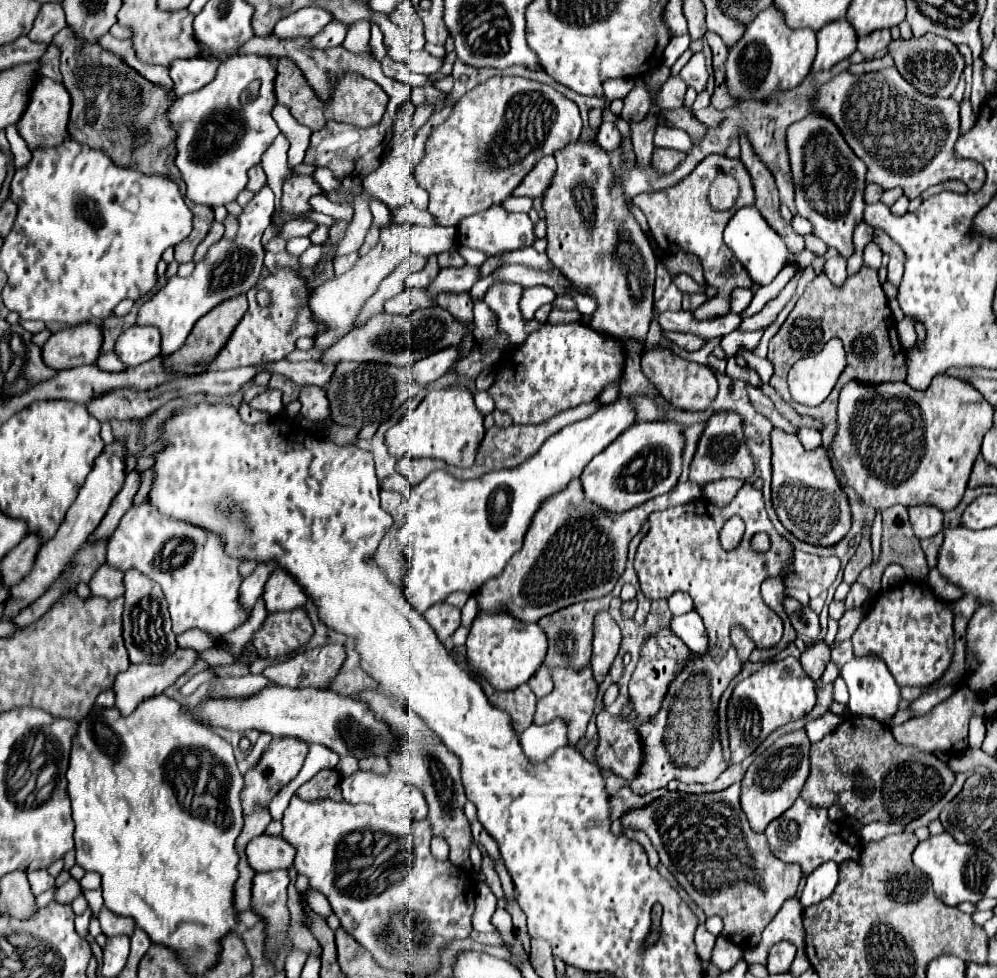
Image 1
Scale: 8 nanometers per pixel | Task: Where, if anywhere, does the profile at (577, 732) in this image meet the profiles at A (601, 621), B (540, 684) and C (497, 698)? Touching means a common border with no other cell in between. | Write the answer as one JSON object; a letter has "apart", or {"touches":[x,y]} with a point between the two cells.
{"A":{"touches":[592,674]},"B":{"touches":[553,685]},"C":{"touches":[535,710]}}

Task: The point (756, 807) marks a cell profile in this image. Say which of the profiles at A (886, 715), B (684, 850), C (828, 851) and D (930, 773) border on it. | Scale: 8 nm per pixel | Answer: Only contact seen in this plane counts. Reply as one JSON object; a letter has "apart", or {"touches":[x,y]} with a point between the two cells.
{"A":"apart","B":{"touches":[744,812]},"C":{"touches":[781,815]},"D":{"touches":[808,772]}}

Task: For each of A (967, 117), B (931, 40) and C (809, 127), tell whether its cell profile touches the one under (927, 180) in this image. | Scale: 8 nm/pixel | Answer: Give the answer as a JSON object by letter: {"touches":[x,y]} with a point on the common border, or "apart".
{"A":{"touches":[959,118]},"B":{"touches":[915,87]},"C":{"touches":[845,140]}}

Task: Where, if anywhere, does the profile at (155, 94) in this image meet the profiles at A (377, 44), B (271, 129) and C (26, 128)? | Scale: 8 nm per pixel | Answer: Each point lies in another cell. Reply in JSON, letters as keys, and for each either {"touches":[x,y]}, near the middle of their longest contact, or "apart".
{"A":"apart","B":{"touches":[175,141]},"C":{"touches":[70,108]}}

